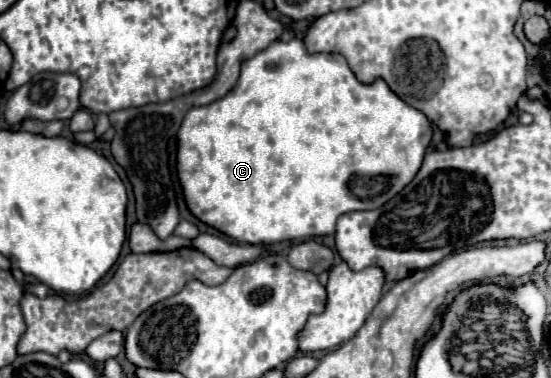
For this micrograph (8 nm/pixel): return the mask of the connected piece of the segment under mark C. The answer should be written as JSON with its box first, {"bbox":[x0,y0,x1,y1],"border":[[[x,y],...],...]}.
{"bbox":[177,38,433,246],"border":[[[293,38],[289,42],[273,42],[265,50],[257,52],[253,58],[245,60],[241,66],[239,82],[229,94],[225,94],[217,102],[189,110],[177,134],[179,138],[177,170],[179,170],[179,180],[185,192],[187,206],[201,222],[217,228],[219,232],[227,234],[229,238],[237,242],[271,246],[271,244],[285,242],[285,240],[305,240],[305,238],[315,238],[315,236],[329,236],[335,232],[335,222],[341,214],[347,214],[353,210],[381,208],[389,198],[397,196],[415,178],[415,174],[421,168],[425,150],[431,142],[431,136],[433,136],[433,128],[427,116],[419,112],[417,108],[405,104],[387,86],[385,80],[375,78],[371,84],[363,84],[355,78],[347,60],[341,54],[309,54],[305,50],[305,44]]]}

